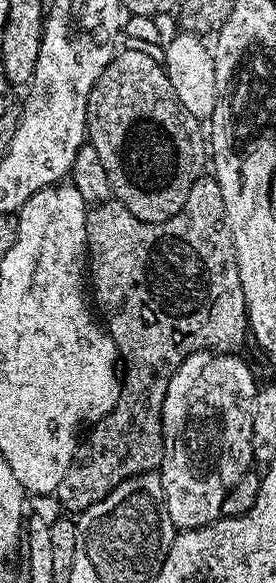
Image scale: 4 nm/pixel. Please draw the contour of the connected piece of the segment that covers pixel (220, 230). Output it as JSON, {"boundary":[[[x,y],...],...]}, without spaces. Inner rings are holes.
{"boundary":[[[203,174],[198,177],[197,182],[192,186],[184,206],[172,218],[168,218],[159,224],[144,222],[130,213],[124,205],[117,202],[95,204],[86,214],[86,250],[88,253],[88,280],[92,285],[92,300],[97,311],[102,311],[101,319],[104,327],[109,332],[112,342],[118,347],[118,358],[120,361],[120,387],[118,389],[118,401],[111,412],[102,420],[97,421],[89,429],[90,437],[83,439],[78,445],[78,453],[68,466],[68,474],[60,478],[60,486],[56,493],[56,500],[59,500],[70,514],[83,512],[90,504],[100,502],[120,482],[124,482],[133,476],[139,476],[145,472],[158,472],[162,467],[162,407],[164,406],[164,394],[168,390],[168,382],[172,382],[172,374],[188,358],[197,352],[224,352],[234,354],[239,351],[245,340],[248,340],[248,321],[246,319],[246,299],[244,290],[240,286],[240,274],[238,263],[234,253],[234,239],[230,233],[228,213],[224,210],[224,194],[220,194],[220,186],[213,175]]]}

